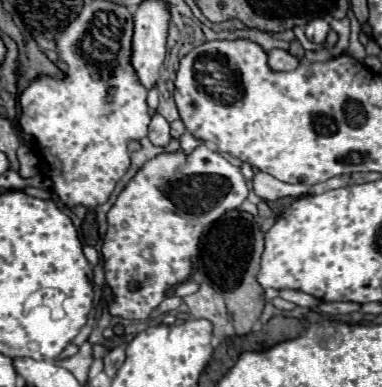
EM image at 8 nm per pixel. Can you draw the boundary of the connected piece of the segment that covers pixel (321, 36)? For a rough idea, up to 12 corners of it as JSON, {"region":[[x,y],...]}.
{"region":[[325,20],[307,24],[305,34],[311,42],[323,44],[329,30]]}

